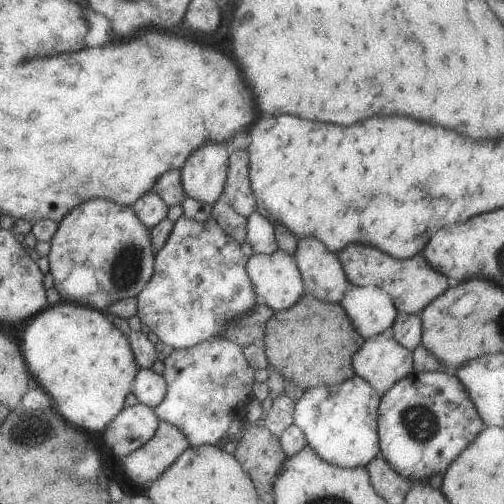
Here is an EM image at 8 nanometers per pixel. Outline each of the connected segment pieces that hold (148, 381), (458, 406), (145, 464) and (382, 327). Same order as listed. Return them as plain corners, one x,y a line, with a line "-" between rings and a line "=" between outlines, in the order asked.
140,369
134,380
132,393
139,403
154,409
160,406
167,390
163,375
156,374
152,369
=
414,372
398,380
382,394
381,400
378,410
379,455
394,472
412,482
427,482
432,475
446,473
458,454
487,427
462,382
456,375
446,372
=
159,420
156,434
145,446
123,458
122,468
136,486
143,489
161,476
176,460
190,448
188,438
182,430
170,422
=
350,284
340,304
356,332
365,340
391,332
399,314
390,294
373,285
360,287

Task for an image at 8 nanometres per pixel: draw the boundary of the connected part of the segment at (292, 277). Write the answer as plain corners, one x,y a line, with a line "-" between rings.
284,250
270,255
254,253
246,271
261,302
275,312
294,306
306,294
296,258

